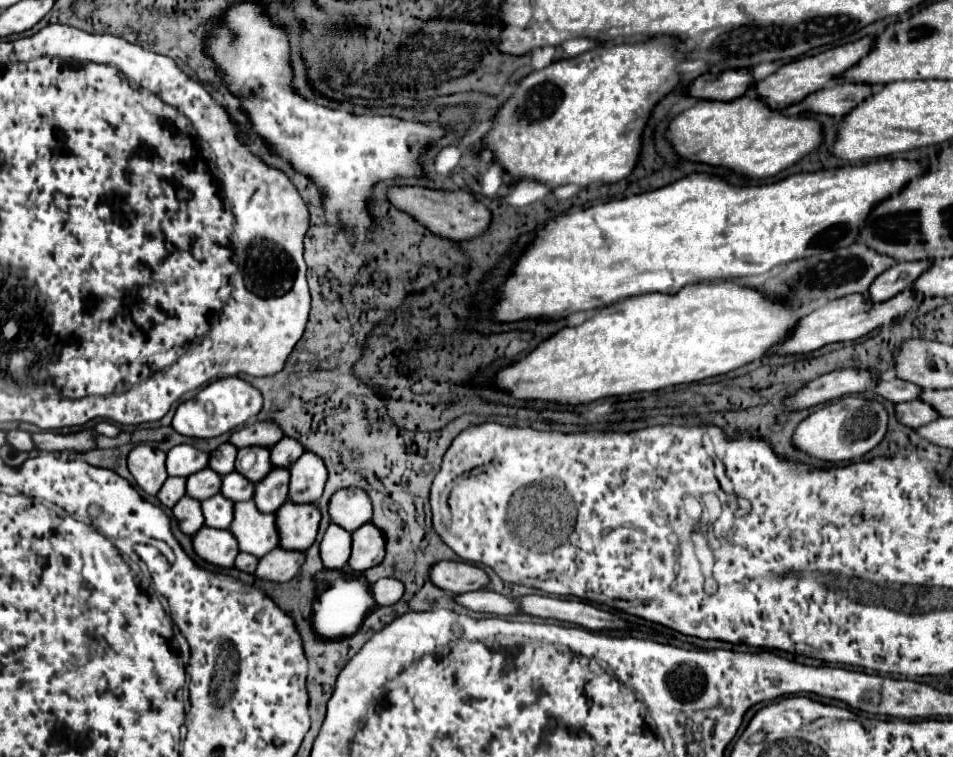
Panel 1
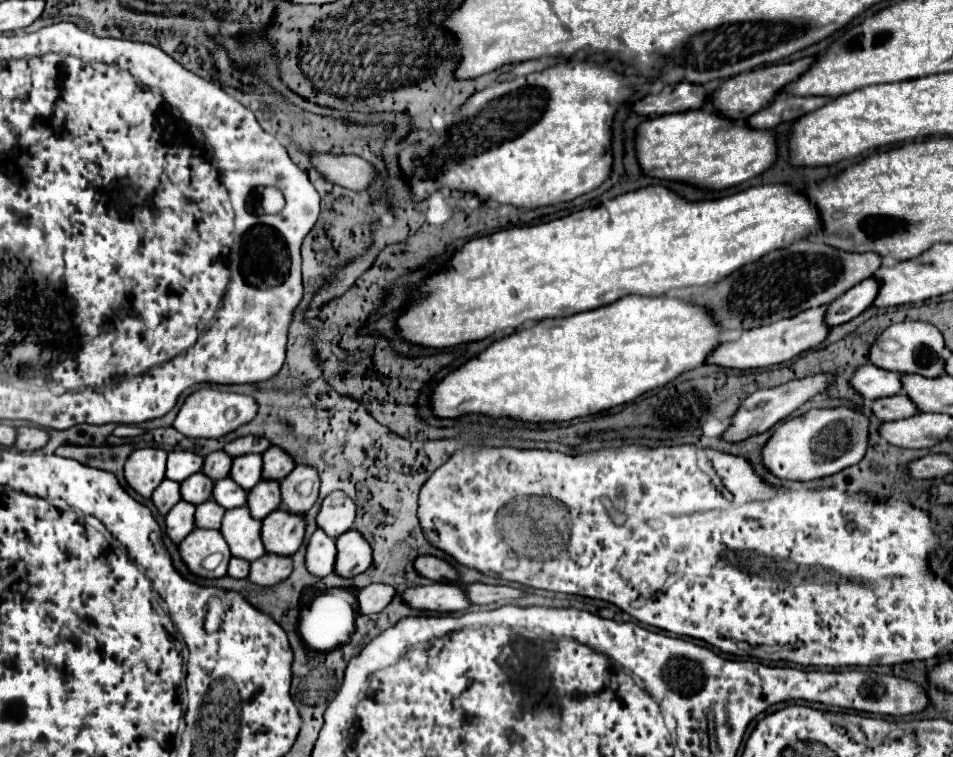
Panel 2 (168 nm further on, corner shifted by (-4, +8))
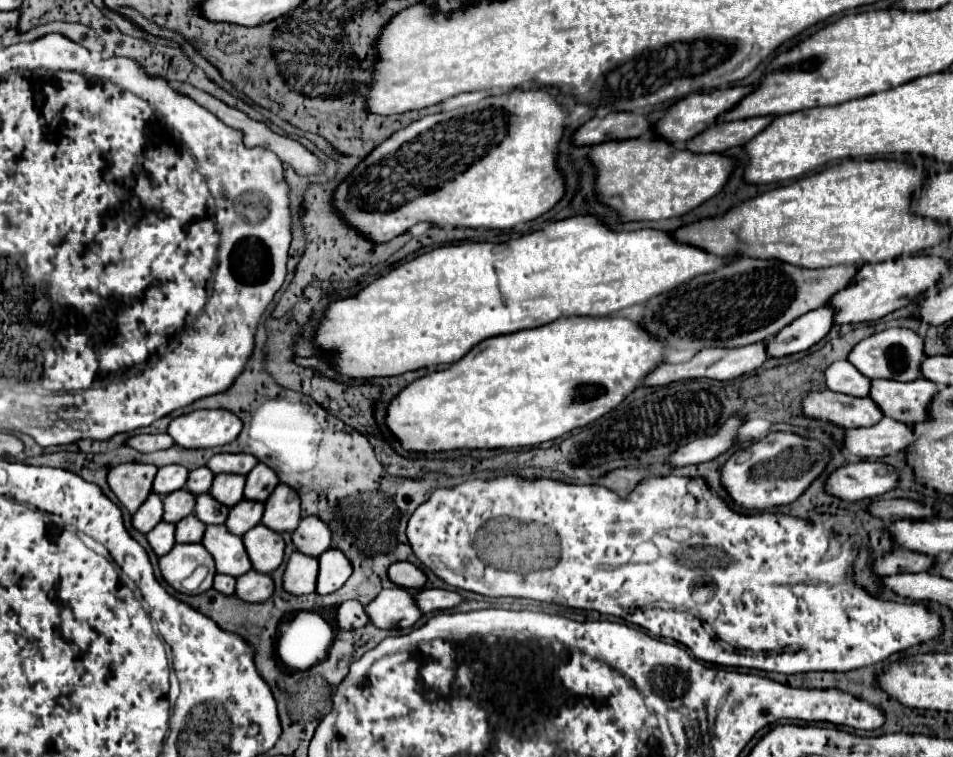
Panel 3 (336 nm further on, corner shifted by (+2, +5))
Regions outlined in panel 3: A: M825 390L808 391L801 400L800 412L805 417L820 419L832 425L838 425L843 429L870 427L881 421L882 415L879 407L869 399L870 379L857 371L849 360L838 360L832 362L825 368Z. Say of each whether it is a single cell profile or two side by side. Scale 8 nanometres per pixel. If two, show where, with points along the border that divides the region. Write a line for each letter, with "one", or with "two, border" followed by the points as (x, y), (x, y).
A: two, border (826, 388), (850, 396), (867, 397)

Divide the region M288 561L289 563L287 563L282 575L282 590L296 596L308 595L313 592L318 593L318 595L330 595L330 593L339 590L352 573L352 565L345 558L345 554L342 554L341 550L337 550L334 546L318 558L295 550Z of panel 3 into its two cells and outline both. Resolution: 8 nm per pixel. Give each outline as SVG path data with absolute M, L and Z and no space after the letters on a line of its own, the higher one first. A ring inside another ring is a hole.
M334 546L318 557L318 574L315 593L330 595L339 590L351 576L352 565Z
M294 551L282 575L282 590L291 595L308 595L315 592L318 558Z

